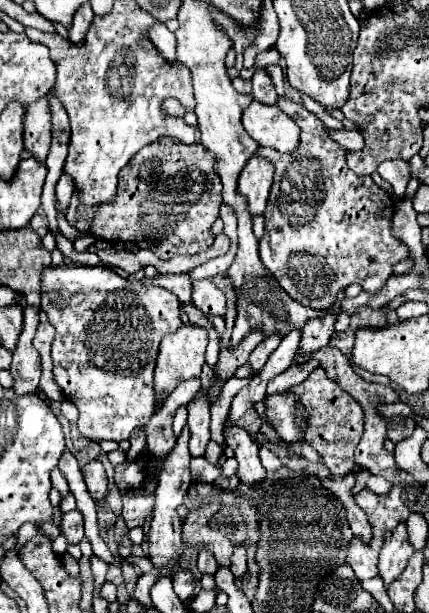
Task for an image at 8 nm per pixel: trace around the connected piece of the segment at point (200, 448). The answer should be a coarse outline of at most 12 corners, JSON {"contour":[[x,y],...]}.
{"contour":[[204,395],[188,403],[190,455],[204,457],[210,411]]}

